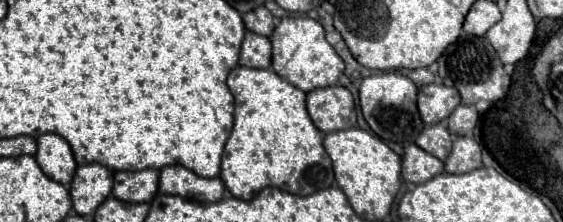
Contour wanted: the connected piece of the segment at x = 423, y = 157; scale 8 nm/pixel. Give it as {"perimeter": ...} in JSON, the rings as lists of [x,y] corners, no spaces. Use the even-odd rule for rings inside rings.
{"perimeter":[[[410,144],[402,156],[402,178],[406,182],[422,184],[444,172],[444,162],[428,154],[416,144]]]}

